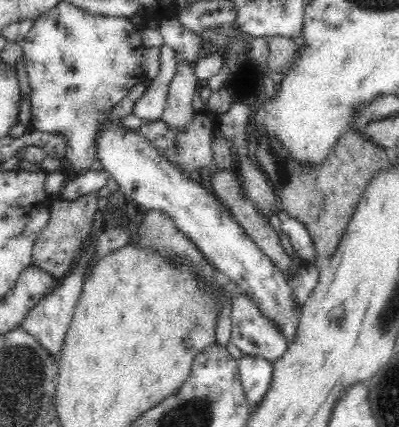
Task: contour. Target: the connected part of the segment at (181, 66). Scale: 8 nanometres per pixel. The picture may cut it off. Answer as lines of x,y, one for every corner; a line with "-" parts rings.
177,58
177,72
168,88
165,111
161,120
173,130
175,128
184,130
191,124
193,116
200,108
197,101
200,86
194,74
194,66
182,58

